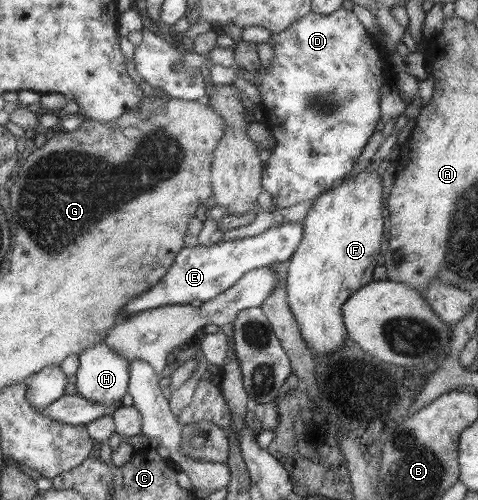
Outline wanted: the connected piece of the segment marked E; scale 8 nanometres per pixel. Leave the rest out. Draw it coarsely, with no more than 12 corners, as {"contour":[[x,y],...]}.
{"contour":[[301,222],[184,247],[122,316],[213,301],[245,273],[287,263]]}

